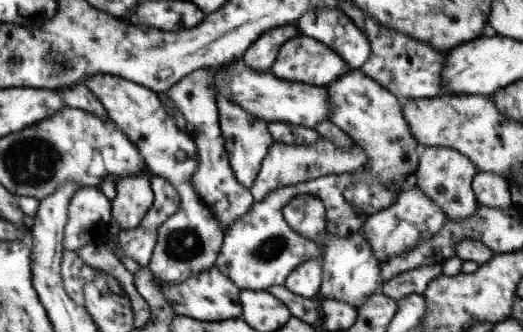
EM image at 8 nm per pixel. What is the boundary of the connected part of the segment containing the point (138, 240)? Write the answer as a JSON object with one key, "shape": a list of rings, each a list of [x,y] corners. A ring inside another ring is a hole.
{"shape":[[[138,226],[132,230],[121,230],[117,239],[117,249],[134,259],[140,266],[147,266],[153,255],[157,243],[156,228],[142,228]]]}

